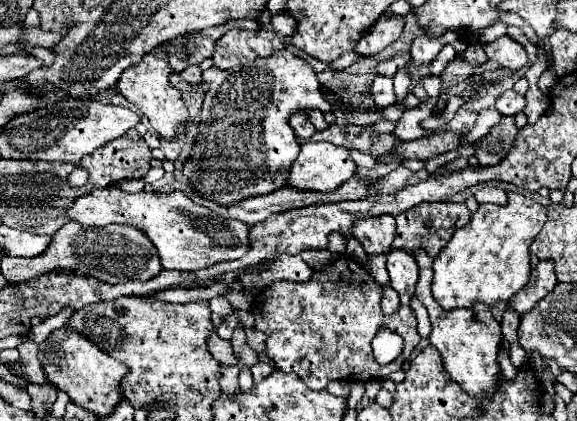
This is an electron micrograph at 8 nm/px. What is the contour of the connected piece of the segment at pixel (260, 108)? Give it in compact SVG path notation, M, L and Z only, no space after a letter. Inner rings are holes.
M286 49L276 51L270 57L255 59L246 69L220 71L210 67L202 73L202 77L204 81L210 81L210 91L204 97L194 153L184 165L184 177L192 183L192 187L196 187L196 191L200 191L200 195L208 195L208 199L216 199L216 203L236 203L252 195L264 195L280 189L280 183L288 177L288 167L300 151L296 135L292 127L288 127L288 115L300 107L316 107L323 113L334 112L320 95L320 81L310 63Z

